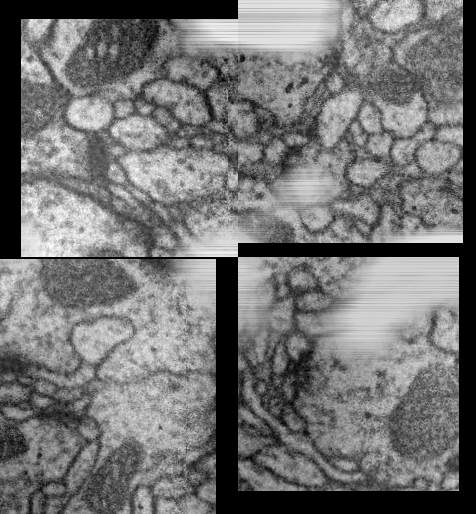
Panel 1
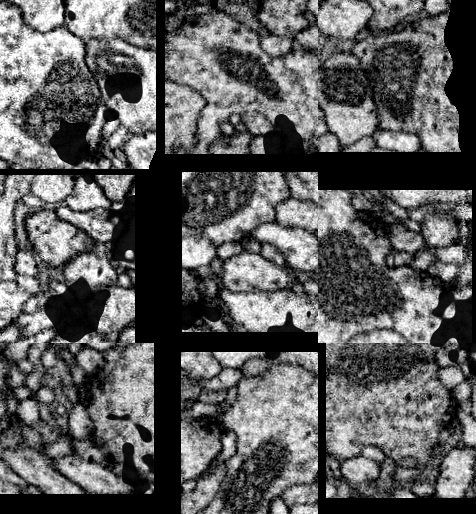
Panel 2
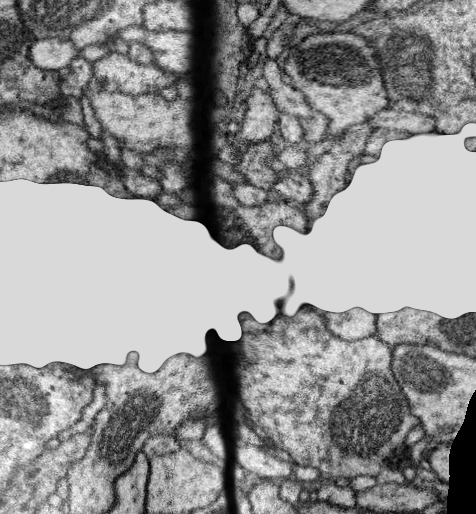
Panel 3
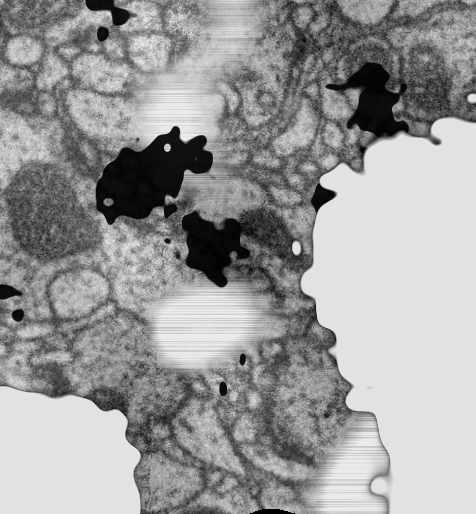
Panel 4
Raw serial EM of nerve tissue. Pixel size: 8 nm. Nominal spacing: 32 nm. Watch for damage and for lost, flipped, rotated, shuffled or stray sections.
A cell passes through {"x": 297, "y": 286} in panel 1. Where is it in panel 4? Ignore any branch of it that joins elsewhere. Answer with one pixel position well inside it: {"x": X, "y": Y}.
{"x": 259, "y": 283}

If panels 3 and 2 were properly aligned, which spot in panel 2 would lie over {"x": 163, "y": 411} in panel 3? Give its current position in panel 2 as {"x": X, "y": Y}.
{"x": 297, "y": 459}

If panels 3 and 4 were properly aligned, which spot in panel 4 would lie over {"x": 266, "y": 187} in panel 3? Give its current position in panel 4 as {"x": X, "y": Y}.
{"x": 302, "y": 189}

